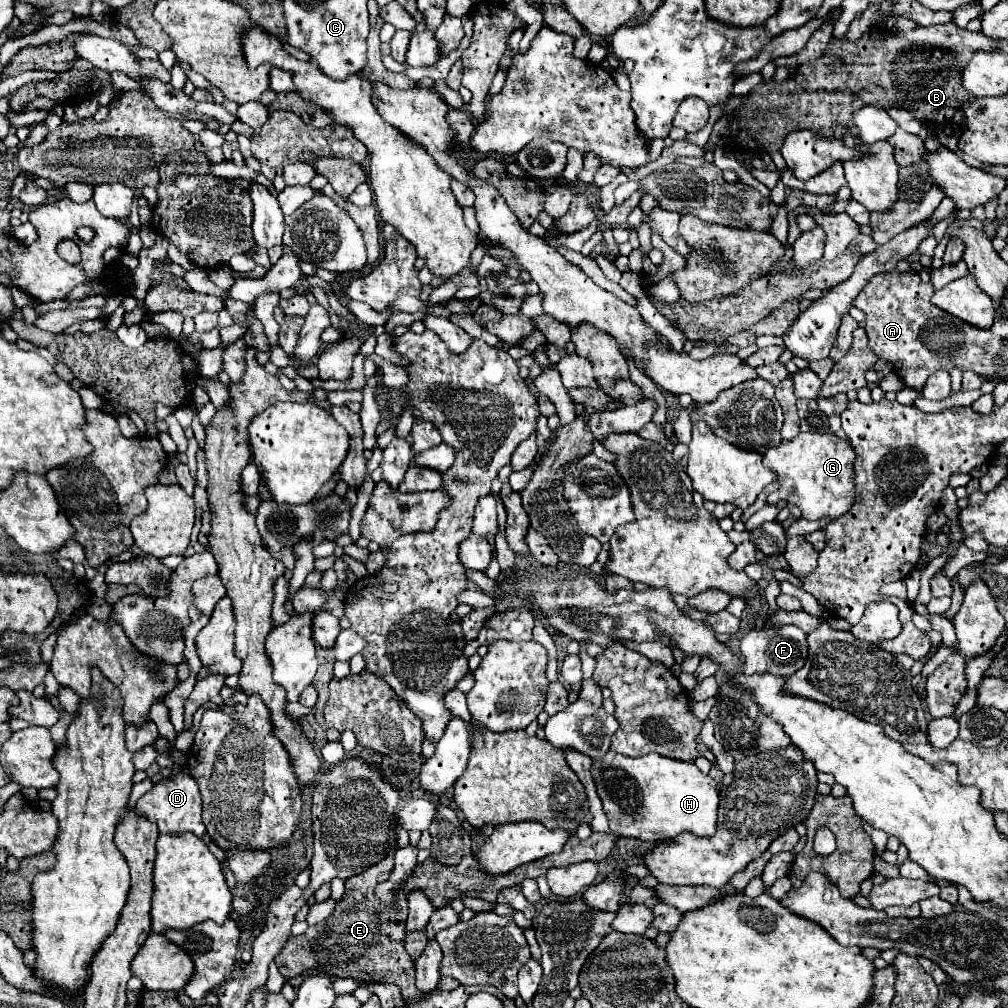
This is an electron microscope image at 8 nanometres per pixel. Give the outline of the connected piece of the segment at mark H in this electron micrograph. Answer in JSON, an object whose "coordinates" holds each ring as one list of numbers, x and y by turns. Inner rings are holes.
{"coordinates":[[609,751,605,757,593,761,591,775,609,819,609,829,621,837,665,841,683,831,701,837,715,833,719,793,715,781,701,773,695,763,683,763,657,753,625,757]]}

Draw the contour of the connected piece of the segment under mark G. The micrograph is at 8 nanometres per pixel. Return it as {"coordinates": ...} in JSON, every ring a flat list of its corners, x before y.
{"coordinates":[[799,433,791,441,783,439,779,447,771,447,763,455,765,467,779,477,779,497,797,505,809,521,821,517,837,519,849,511,853,505,853,459,855,451,849,441,843,441,833,433]]}

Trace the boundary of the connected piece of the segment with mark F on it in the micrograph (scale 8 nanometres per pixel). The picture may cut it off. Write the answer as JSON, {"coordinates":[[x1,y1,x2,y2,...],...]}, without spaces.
{"coordinates":[[785,625,785,627,771,627,771,629,753,629,741,639,741,655,743,655,743,673,745,675,755,675,755,673,765,673,769,671,771,675,777,675,781,679,791,677,797,669,805,665,807,659,807,637,805,633,795,627,795,625]]}

